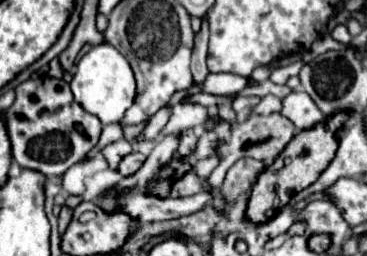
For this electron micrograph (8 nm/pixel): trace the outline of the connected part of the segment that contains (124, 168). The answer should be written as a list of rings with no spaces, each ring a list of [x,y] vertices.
[[[130,153],[130,155],[126,155],[126,157],[120,161],[120,165],[118,165],[118,173],[120,173],[122,177],[134,175],[134,173],[142,167],[144,159],[146,159],[146,155],[142,155],[142,153]]]

